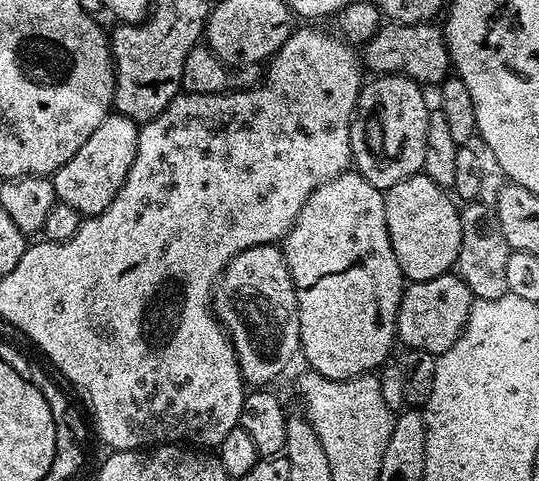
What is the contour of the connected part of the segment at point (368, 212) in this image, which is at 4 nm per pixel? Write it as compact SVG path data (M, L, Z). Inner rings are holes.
M354 170L345 171L340 176L322 184L317 190L313 190L313 194L309 194L305 206L301 206L301 214L297 214L295 225L287 231L286 236L281 241L283 257L289 266L289 274L295 283L295 297L299 307L299 347L301 356L307 359L306 367L310 371L321 374L325 378L348 380L354 376L365 376L374 373L388 363L389 357L387 355L390 354L391 347L397 344L395 327L397 326L397 314L403 297L405 277L401 266L397 262L397 254L393 254L393 246L389 242L389 230L385 222L385 202L383 198L384 193L380 189L374 188L364 176L360 176Z

